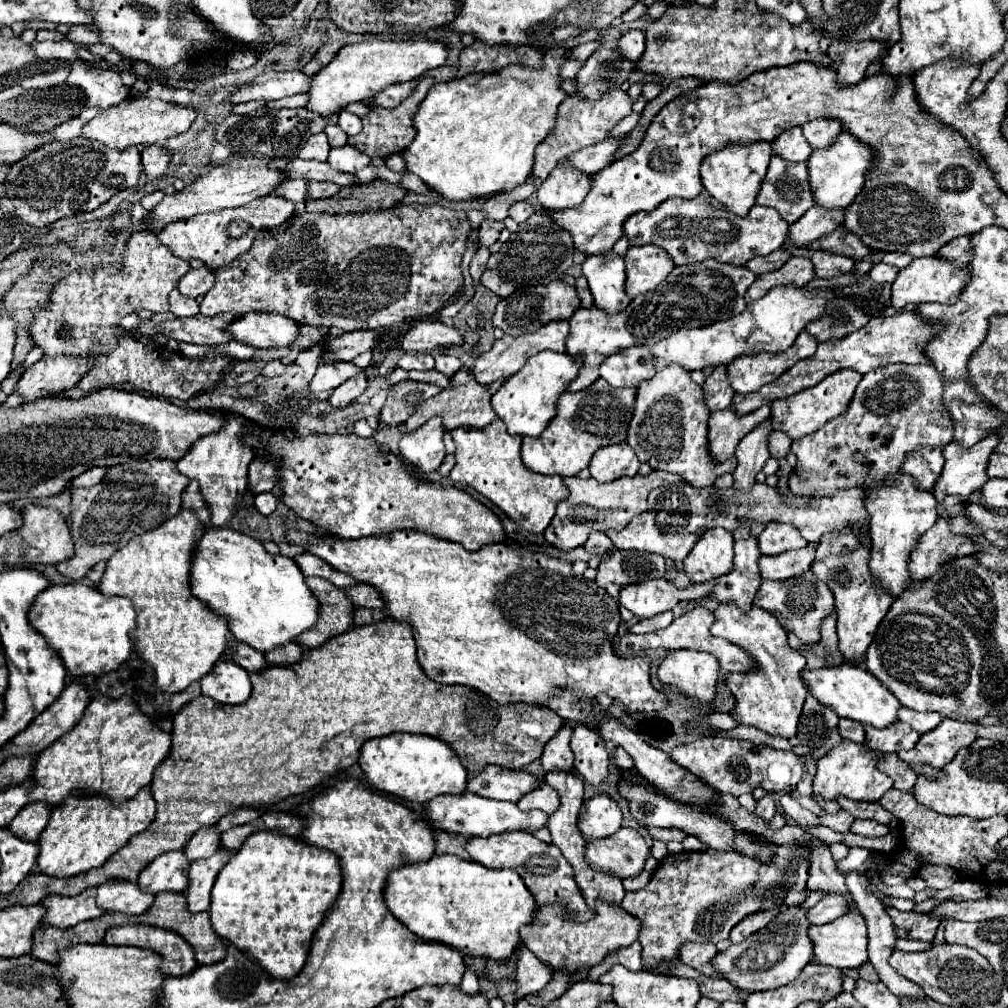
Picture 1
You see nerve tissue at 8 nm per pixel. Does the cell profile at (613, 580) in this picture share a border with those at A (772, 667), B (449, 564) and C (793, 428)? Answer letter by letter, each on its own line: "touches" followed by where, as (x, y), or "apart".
A: apart
B: touches (605, 590)
C: apart

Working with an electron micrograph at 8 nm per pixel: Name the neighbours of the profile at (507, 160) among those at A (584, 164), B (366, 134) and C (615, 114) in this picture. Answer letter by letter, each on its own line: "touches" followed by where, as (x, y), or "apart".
A: apart
B: touches (414, 116)
C: touches (547, 136)

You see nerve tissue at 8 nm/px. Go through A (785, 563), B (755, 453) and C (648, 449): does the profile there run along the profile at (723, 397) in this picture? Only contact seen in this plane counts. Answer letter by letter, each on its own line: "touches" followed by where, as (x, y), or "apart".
A: apart
B: apart
C: touches (704, 400)

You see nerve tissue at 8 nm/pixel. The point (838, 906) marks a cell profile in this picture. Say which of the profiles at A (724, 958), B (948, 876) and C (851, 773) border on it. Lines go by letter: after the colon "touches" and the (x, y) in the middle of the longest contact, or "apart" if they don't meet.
A: touches (809, 918)
B: apart
C: apart

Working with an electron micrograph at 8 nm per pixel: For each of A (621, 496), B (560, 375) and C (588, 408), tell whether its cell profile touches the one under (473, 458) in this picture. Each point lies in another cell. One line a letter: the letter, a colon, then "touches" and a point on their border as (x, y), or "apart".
A: touches (557, 504)
B: touches (506, 428)
C: touches (530, 468)

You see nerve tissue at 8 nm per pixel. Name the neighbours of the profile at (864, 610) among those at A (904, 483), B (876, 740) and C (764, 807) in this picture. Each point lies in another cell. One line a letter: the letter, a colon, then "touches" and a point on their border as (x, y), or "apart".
A: touches (872, 575)
B: apart
C: apart

